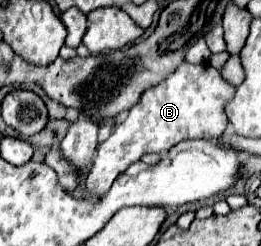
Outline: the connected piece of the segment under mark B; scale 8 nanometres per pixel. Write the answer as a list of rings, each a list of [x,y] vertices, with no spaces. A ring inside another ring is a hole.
[[[181,63],[179,69],[173,71],[163,83],[147,89],[141,101],[129,111],[127,119],[117,123],[109,139],[97,145],[95,167],[87,177],[89,195],[107,195],[115,177],[131,163],[139,161],[145,153],[167,153],[175,143],[179,143],[179,139],[221,137],[229,123],[225,105],[231,101],[231,95],[235,95],[235,89],[237,87],[209,63]]]

